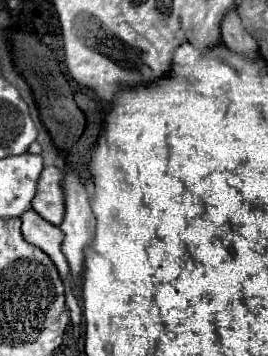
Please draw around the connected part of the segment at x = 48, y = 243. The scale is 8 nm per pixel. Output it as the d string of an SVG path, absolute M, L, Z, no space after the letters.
M28 209L26 213L22 213L20 221L22 221L22 235L24 235L24 239L28 243L40 247L46 255L50 255L50 259L54 261L54 265L60 271L60 277L64 279L70 269L68 269L66 257L60 251L62 231L56 225L50 225L42 217L38 217L38 213L34 213L32 209Z

